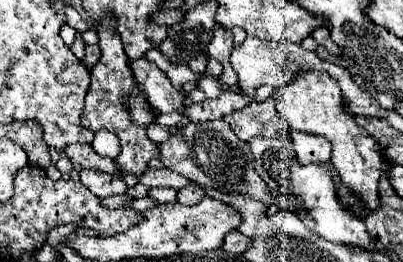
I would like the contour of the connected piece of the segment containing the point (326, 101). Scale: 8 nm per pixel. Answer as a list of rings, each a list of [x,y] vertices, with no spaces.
[[[311,70],[311,72],[299,72],[291,84],[283,84],[273,92],[275,98],[275,108],[277,112],[287,120],[287,124],[293,130],[301,132],[311,132],[325,136],[333,144],[333,154],[331,162],[335,170],[341,176],[341,182],[351,188],[363,202],[363,210],[353,210],[361,218],[367,218],[367,212],[379,206],[379,192],[377,192],[377,182],[381,178],[381,152],[379,144],[367,134],[365,128],[357,126],[353,114],[347,112],[341,100],[341,88],[335,78],[327,76],[327,72]]]

